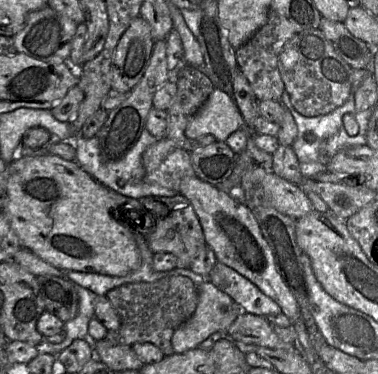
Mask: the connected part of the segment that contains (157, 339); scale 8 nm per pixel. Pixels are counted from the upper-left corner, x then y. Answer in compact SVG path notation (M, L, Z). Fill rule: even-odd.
M172 275L155 282L135 282L118 286L106 294L117 311L121 325L118 330L108 331L103 340L112 344L132 347L136 343L152 343L165 356L172 355L172 336L175 330L195 312L199 291L194 282L184 275Z

